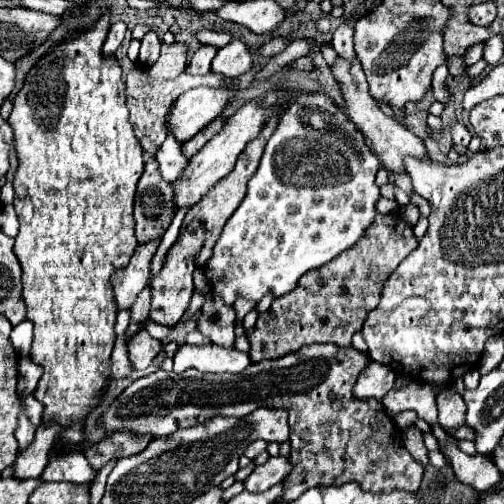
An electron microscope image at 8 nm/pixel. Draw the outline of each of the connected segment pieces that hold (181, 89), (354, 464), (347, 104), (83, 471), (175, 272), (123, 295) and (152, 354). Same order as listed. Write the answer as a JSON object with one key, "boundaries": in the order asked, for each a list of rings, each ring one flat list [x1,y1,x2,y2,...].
{"boundaries":[[[138,64,136,68,132,68,126,76,126,94,128,94,128,108,130,108,130,122,134,126,136,138,142,144,142,150,150,156,154,156,154,150,158,150,158,146,166,140,168,136,168,114,174,106,174,102,178,100,178,96,182,96,186,90,194,88,194,86,210,86,210,88,218,88,218,86,228,86,234,84,234,80,224,78,222,74,210,72,206,76,190,76,190,74,180,74,176,80,160,80,160,78,150,78,148,76,148,66,146,64]],[[314,344,314,346,304,346,298,354,286,354,286,358,262,360,258,364,252,364,242,374,202,374,196,370,186,370,182,374,176,374,176,372,158,370,128,386,120,394,120,398,116,398,114,404,106,410,100,424,108,432,130,430,136,434,152,434,154,438,158,438,158,436,168,436,178,428,198,426,214,416,246,416,258,410,260,406,282,408,288,410,290,414,292,470,288,478,282,480,286,490,282,492,282,498,278,498,278,502,292,502,302,492,314,486,342,486,346,482,358,482,364,490,370,492,390,492,396,488,406,492,416,492,422,482,424,466,410,456,410,452,404,446,402,432,394,426,394,420,388,418,380,402,358,400,354,396,354,382,358,380,358,374,366,364,370,364,370,358,358,352,356,348]],[[336,58,330,64,330,70,334,74,334,80,340,86,342,98,344,98,344,108,346,114,350,116,350,120,358,126,358,130,368,138,374,154,382,160,382,164,392,170,392,172,400,172,404,174,404,158,406,156,414,156,414,158,426,158,426,148,422,144,422,140,418,136,414,136,410,130,406,130,402,124,394,122,390,116,386,116,380,106,374,102,374,98,370,98,368,94,368,82,364,76,364,70,360,66,360,60,346,60,346,58]],[[72,450,58,458,52,458,42,474,46,482,74,482,74,484,92,484,96,480,96,470,86,462,86,456,80,450]],[[192,222,182,236,178,238,178,242,170,248,168,258,164,268,160,270,160,274,156,274,152,278,152,308,150,308,150,320,162,326,176,326,182,318,182,314,188,310,190,306,190,298,192,298,192,274,194,274,194,254,202,248,204,242,204,228,198,222]],[[160,240,138,246,134,256,130,258,130,264,126,268,118,270,112,276,112,286,114,286,114,294,116,294,120,310,130,308,134,304,136,296,148,284,148,280,150,280,150,260,152,260,158,244,160,244]],[[148,332,142,334,134,334,134,338,130,338,128,342,128,358,134,366,134,370,144,370,152,364,152,360,160,354,162,350,162,342,152,338]]]}

